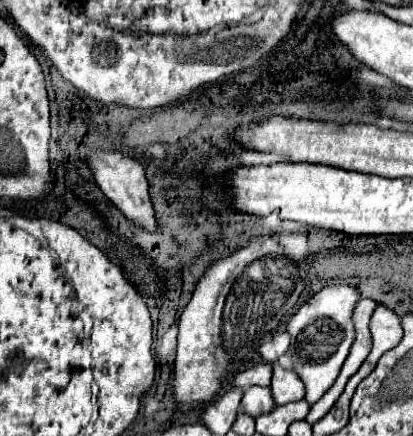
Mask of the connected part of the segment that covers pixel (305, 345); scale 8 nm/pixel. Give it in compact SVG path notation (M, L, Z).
M327 286L317 292L307 304L303 304L297 314L289 320L287 332L291 334L291 354L293 368L299 378L305 382L309 404L317 402L335 382L339 370L353 346L355 326L353 326L353 308L359 300L359 292L351 286Z

